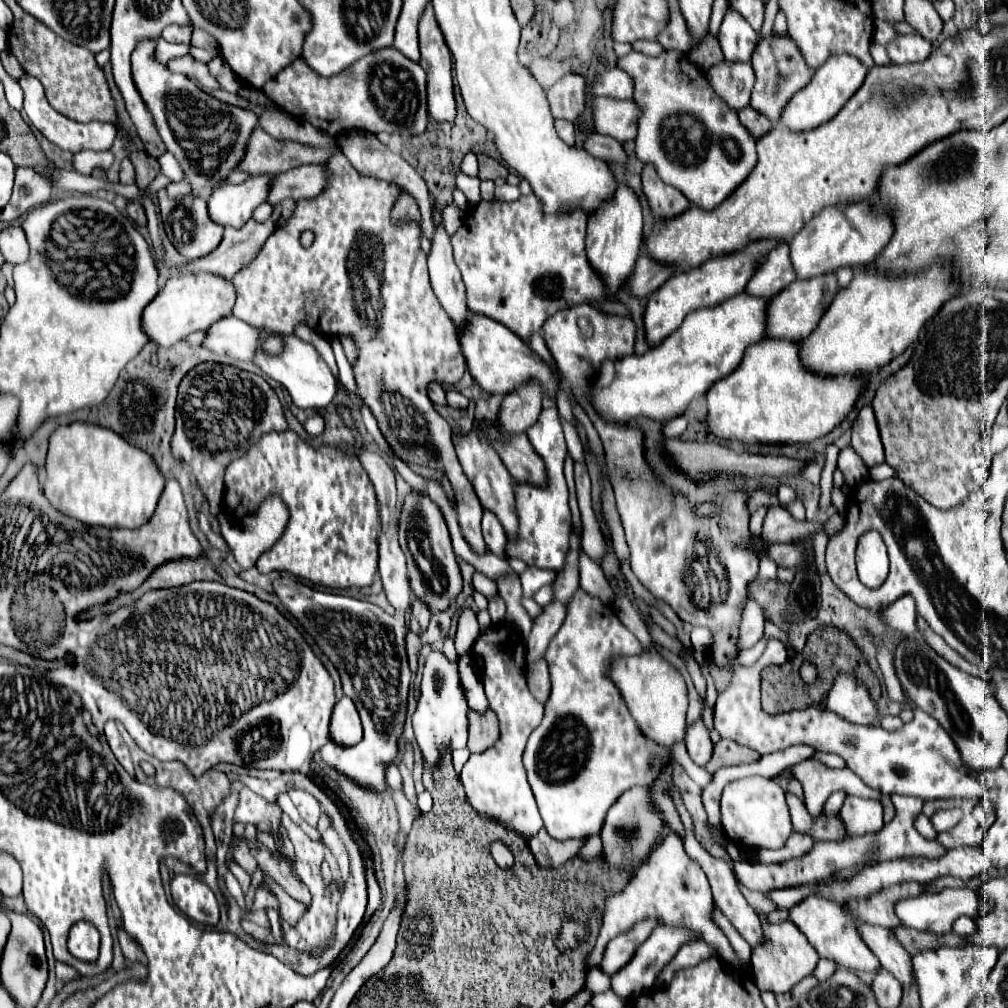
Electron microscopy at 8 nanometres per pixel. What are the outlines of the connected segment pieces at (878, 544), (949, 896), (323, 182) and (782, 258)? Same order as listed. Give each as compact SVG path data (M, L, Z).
M870 530L860 538L855 559L860 582L868 588L880 588L888 578L888 554L886 544L876 530Z
M944 888L940 892L932 892L932 894L922 894L918 898L908 898L908 900L900 900L896 904L896 914L902 920L904 926L914 928L914 930L926 930L926 932L934 932L934 934L942 934L942 932L950 932L952 924L958 916L968 916L968 918L982 918L992 910L992 904L988 900L984 900L976 890L972 888Z
M304 164L302 168L292 168L274 176L274 188L270 190L270 204L278 204L286 198L310 200L328 188L326 168L316 164Z
M782 242L776 250L768 254L764 268L756 270L754 278L746 286L746 292L752 296L772 298L794 280L796 280L796 274L790 268L789 245Z

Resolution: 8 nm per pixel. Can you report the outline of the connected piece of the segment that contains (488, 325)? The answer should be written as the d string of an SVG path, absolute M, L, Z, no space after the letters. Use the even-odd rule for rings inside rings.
M472 314L466 326L462 328L462 332L458 332L458 342L462 348L462 356L466 360L468 372L472 374L474 382L484 392L506 394L518 384L522 384L522 380L528 380L530 376L538 376L546 392L552 398L556 398L558 378L554 376L552 368L540 356L536 356L528 346L522 346L522 340L512 336L512 332L504 324L498 324L496 320L490 320L488 316L482 316L482 314Z

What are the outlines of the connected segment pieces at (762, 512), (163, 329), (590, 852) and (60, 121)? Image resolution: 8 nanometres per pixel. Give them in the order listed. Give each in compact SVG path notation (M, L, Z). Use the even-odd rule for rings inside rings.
M758 506L754 512L752 512L752 520L750 520L750 526L752 526L752 534L760 534L762 530L762 522L764 522L764 516L766 516L766 508L764 506Z
M208 272L176 274L166 280L158 296L146 306L142 314L142 326L146 328L150 340L158 342L164 348L170 348L176 342L184 340L188 334L206 330L216 320L230 316L234 302L236 302L236 288L232 280Z
M596 834L596 836L590 836L588 842L582 846L582 850L580 850L578 854L580 854L582 858L586 858L586 860L600 856L600 854L602 854L602 840L600 840L600 836L598 836L598 834Z
M22 76L20 86L24 90L24 112L28 114L30 122L38 128L38 132L42 132L42 136L46 136L50 142L54 142L56 146L60 146L62 150L70 150L70 152L80 152L80 150L108 150L116 138L116 128L112 124L104 124L104 122L90 122L90 124L78 124L72 120L66 120L64 116L56 114L46 96L44 96L44 88L42 84L38 84L38 80L34 80L32 76Z

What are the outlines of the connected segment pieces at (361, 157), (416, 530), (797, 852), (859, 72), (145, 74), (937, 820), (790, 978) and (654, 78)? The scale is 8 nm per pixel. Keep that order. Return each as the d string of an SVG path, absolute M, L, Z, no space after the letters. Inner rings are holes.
M346 132L346 136L338 136L336 140L342 140L342 144L346 144L346 152L344 156L350 160L350 164L362 172L364 176L372 176L390 184L400 186L404 192L412 194L418 200L420 212L422 212L422 224L424 224L424 232L428 234L428 238L432 238L434 226L432 226L432 204L428 200L428 188L424 184L424 180L420 178L420 174L398 154L394 154L388 146L384 146L374 134L366 134L366 132Z
M410 492L404 498L400 518L398 518L398 530L400 530L400 546L408 560L410 588L414 596L418 596L412 600L412 606L410 606L412 614L410 614L408 628L416 634L422 634L428 628L428 620L430 620L428 608L438 608L438 604L442 604L440 610L444 610L448 606L446 602L452 602L460 594L462 576L456 564L456 554L452 550L452 542L450 542L450 534L448 534L442 510L438 508L438 504L430 500L426 492Z
M792 834L784 848L778 848L778 850L760 850L760 862L786 862L786 860L792 860L792 858L800 858L802 854L806 854L810 848L814 846L814 842L810 842L808 836L798 836L798 834Z
M850 54L830 56L820 68L816 68L810 84L792 96L790 104L786 104L786 108L782 112L780 122L790 126L790 130L794 130L794 132L802 132L802 130L810 130L810 128L816 128L816 126L832 120L840 112L840 108L862 86L866 74L868 74L868 68L858 58L854 58Z
M140 40L138 48L132 52L132 76L140 96L154 114L156 128L168 148L182 166L186 178L192 184L192 194L212 190L218 182L230 174L242 152L246 150L246 140L258 124L258 118L250 110L242 110L230 104L224 104L208 94L204 94L194 82L186 76L172 74L164 64L154 58L156 40ZM206 144L214 144L216 150L206 150ZM226 170L226 174L224 174Z
M948 808L948 810L938 810L932 816L932 824L936 828L936 832L946 832L950 828L954 828L962 818L962 810L960 808Z
M762 920L762 926L766 940L762 948L758 948L758 952L752 952L752 972L756 986L772 994L788 992L796 982L814 972L820 956L792 920L786 920L782 924L768 924L766 920Z
M666 50L666 52L662 52L662 54L660 54L660 56L656 56L656 58L650 58L650 56L646 56L646 54L642 54L642 52L630 52L630 54L626 54L626 56L622 56L622 58L618 58L618 62L616 62L616 66L618 66L618 68L620 68L620 70L622 70L622 72L626 72L626 74L628 74L628 76L630 76L630 78L632 78L632 82L634 82L634 102L636 102L636 106L638 106L638 108L640 108L640 116L638 116L638 134L636 134L636 158L638 158L638 160L640 160L640 162L642 162L642 164L652 164L652 166L654 166L654 168L656 168L656 172L658 172L658 176L660 176L660 178L662 178L662 180L666 180L666 184L670 184L670 186L674 186L674 188L678 188L678 190L680 190L680 192L682 192L682 194L684 194L684 196L686 196L686 198L688 198L688 202L690 202L690 204L692 204L692 206L698 206L698 208L700 208L700 206L702 206L702 208L704 208L704 210L714 210L714 208L716 208L716 206L720 206L720 204L722 204L722 202L724 202L724 200L726 200L726 196L730 196L730 194L732 194L732 192L734 192L734 190L736 190L736 188L738 188L738 186L740 186L740 184L742 184L742 180L746 180L746 176L748 176L748 174L750 174L750 172L752 172L752 168L754 168L754 164L756 164L756 160L758 160L758 156L756 156L756 140L752 140L752 136L750 136L750 134L748 134L748 130L746 130L746 128L744 128L744 126L742 126L742 124L740 124L740 120L738 120L738 114L736 114L736 112L730 112L730 108L728 108L728 104L726 104L726 102L724 102L724 100L722 100L722 98L720 98L720 96L718 96L718 94L716 94L716 92L714 92L714 90L712 90L712 88L710 88L710 84L708 84L708 80L706 80L706 76L704 76L704 72L702 72L702 70L700 70L700 68L698 68L698 66L694 66L694 64L692 64L692 62L690 62L690 60L688 60L688 56L686 56L686 54L682 54L682 52L676 52L676 50ZM682 114L688 114L688 116L694 116L694 118L696 118L696 120L694 120L694 124L692 124L692 126L688 126L688 128L684 128L684 126L682 126L682 122L680 122L680 116L682 116ZM668 118L676 118L676 120L678 120L678 122L680 122L680 124L678 124L678 122L674 122L674 124L676 124L676 126L672 126L672 124L670 124L670 122L666 122L666 120L668 120Z

